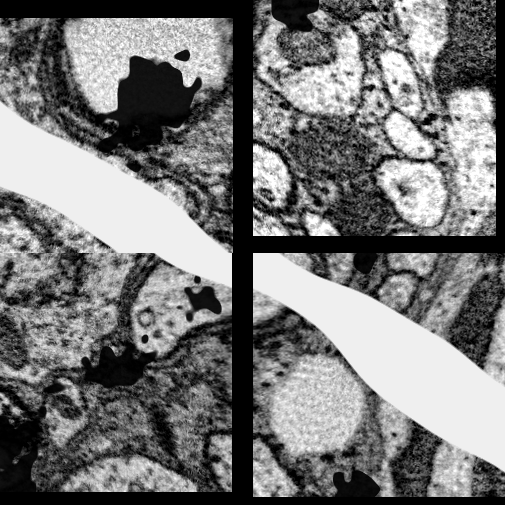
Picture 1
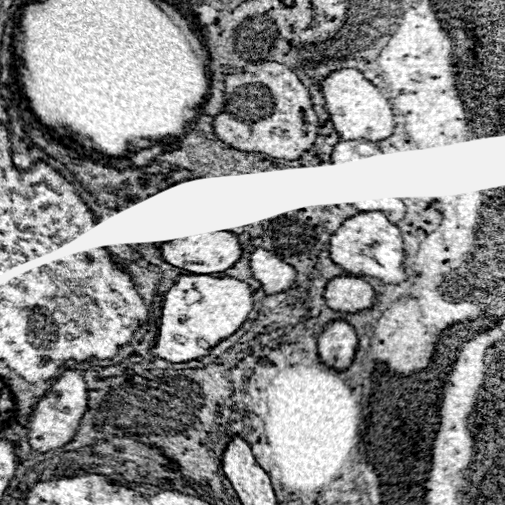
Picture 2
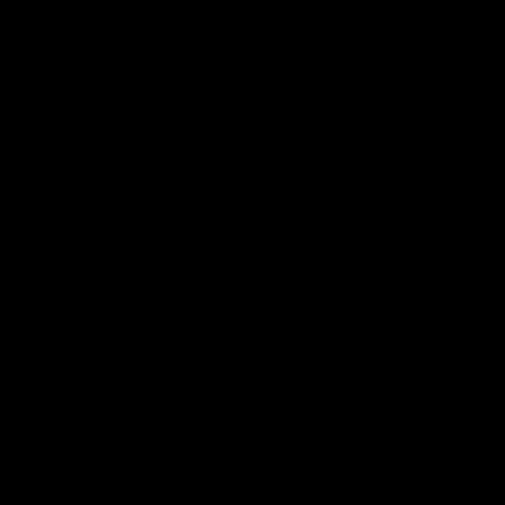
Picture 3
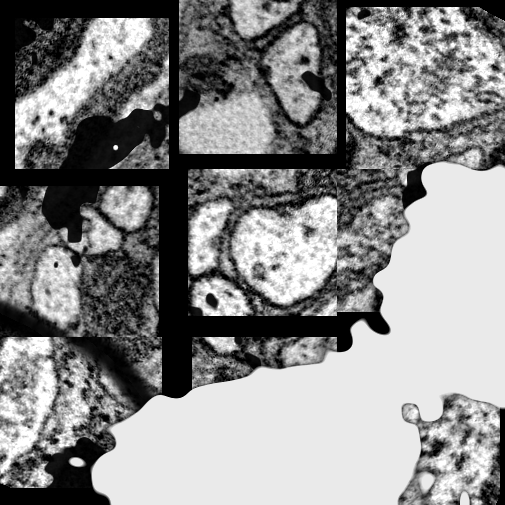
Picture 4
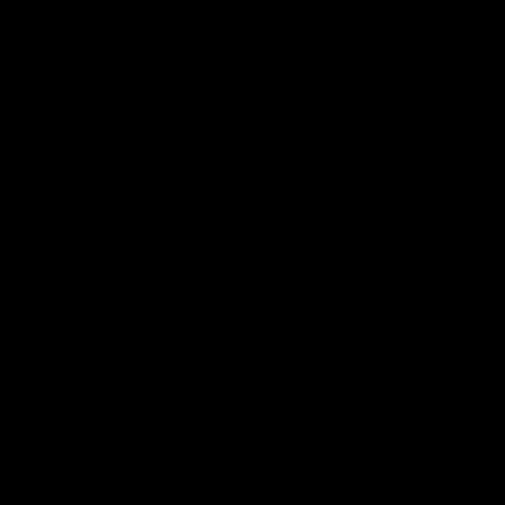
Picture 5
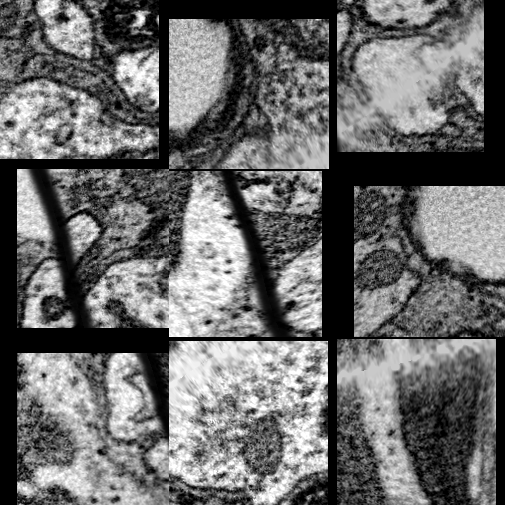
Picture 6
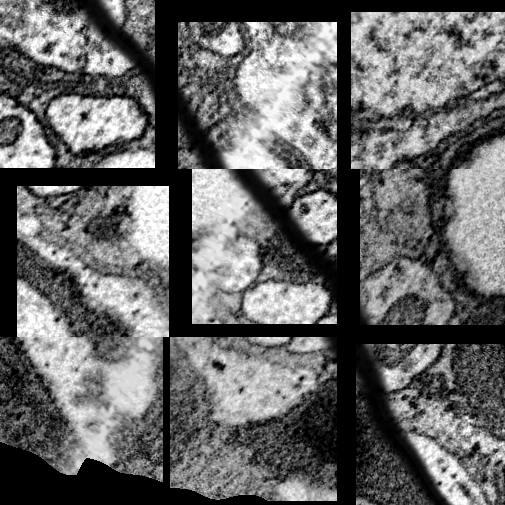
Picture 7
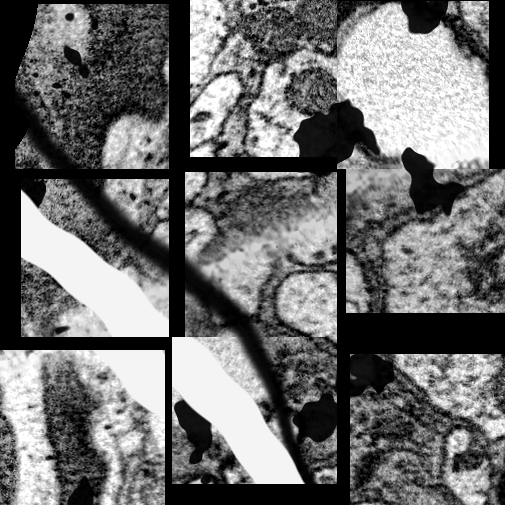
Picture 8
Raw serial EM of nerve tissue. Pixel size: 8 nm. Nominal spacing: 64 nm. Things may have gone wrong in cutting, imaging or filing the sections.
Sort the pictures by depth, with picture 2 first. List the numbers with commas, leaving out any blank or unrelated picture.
2, 6, 8, 1, 7, 4

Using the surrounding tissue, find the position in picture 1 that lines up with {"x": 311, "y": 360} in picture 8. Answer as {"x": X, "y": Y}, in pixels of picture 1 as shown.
{"x": 181, "y": 372}

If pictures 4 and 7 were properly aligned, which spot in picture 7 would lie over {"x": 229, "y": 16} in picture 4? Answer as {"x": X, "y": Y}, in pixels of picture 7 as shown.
{"x": 52, "y": 199}

